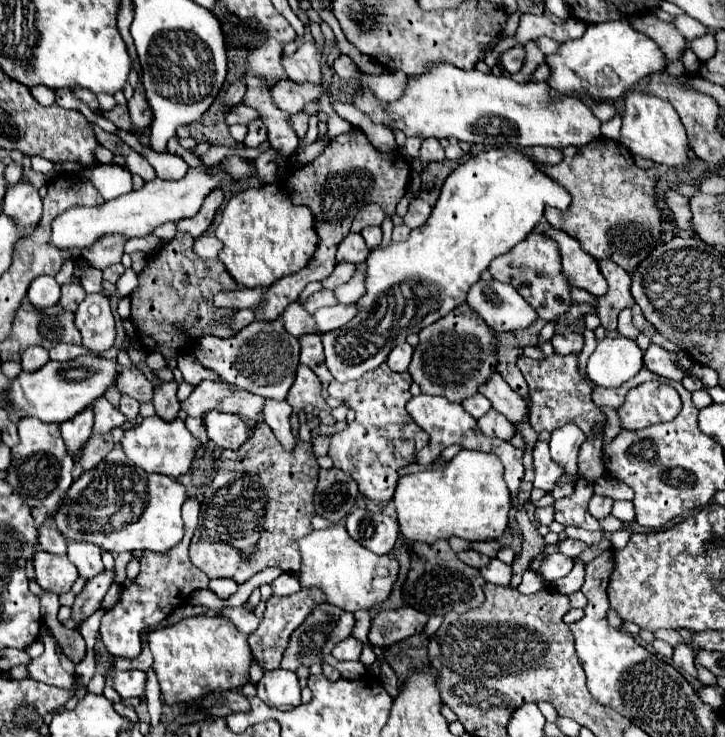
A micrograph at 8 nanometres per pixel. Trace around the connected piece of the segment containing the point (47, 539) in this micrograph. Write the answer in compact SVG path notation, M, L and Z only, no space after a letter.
M38 527L40 535L40 547L42 551L48 551L52 555L66 555L66 539L62 537L62 533L58 533L58 529L50 529L50 527Z

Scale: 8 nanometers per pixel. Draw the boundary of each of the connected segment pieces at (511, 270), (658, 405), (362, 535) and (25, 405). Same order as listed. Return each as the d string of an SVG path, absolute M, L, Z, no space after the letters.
M532 231L524 241L520 241L516 247L512 247L508 253L496 257L488 271L492 273L492 279L510 283L522 297L534 307L540 319L544 321L556 321L558 317L566 315L568 309L572 307L570 299L570 283L562 275L562 265L560 265L560 251L558 243L538 231Z
M646 381L636 387L636 395L630 393L624 403L624 427L626 431L638 431L656 423L672 421L682 409L682 401L676 389L660 381Z
M354 509L346 519L346 529L354 541L378 555L390 553L398 537L398 523L392 517L368 509Z
M80 355L72 361L48 361L40 371L26 373L22 371L18 379L12 381L8 399L10 405L20 407L28 413L28 417L38 417L44 423L58 423L68 421L80 411L94 405L96 399L100 399L118 377L116 363L110 359L104 359L100 355Z

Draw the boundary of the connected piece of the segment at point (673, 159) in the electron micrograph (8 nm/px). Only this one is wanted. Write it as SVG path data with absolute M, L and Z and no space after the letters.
M630 91L626 95L626 111L622 117L620 143L626 145L634 155L650 159L658 165L666 165L676 171L684 171L692 165L692 157L688 157L688 139L684 125L676 113L676 109L658 97L650 97L642 91Z

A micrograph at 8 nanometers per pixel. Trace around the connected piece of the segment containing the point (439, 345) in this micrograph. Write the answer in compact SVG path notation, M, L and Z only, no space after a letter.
M466 303L458 305L458 309L452 309L430 327L424 327L418 333L418 339L420 341L414 347L408 371L412 381L418 383L426 395L438 395L448 401L462 403L466 397L476 395L480 385L484 385L496 371L498 341L494 339L494 333L490 333L490 329L486 329L486 325L482 325L474 313L470 313Z

